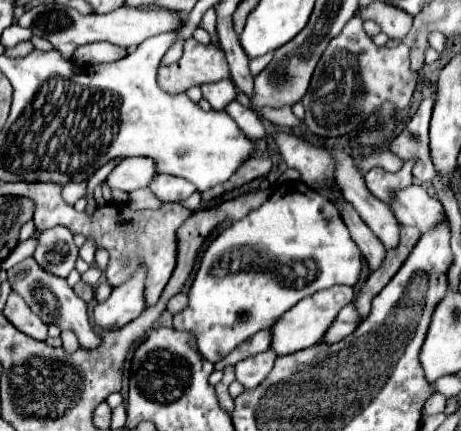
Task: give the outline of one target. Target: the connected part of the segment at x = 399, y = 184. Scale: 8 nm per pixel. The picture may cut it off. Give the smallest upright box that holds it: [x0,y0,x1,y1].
[364,159,414,203]

